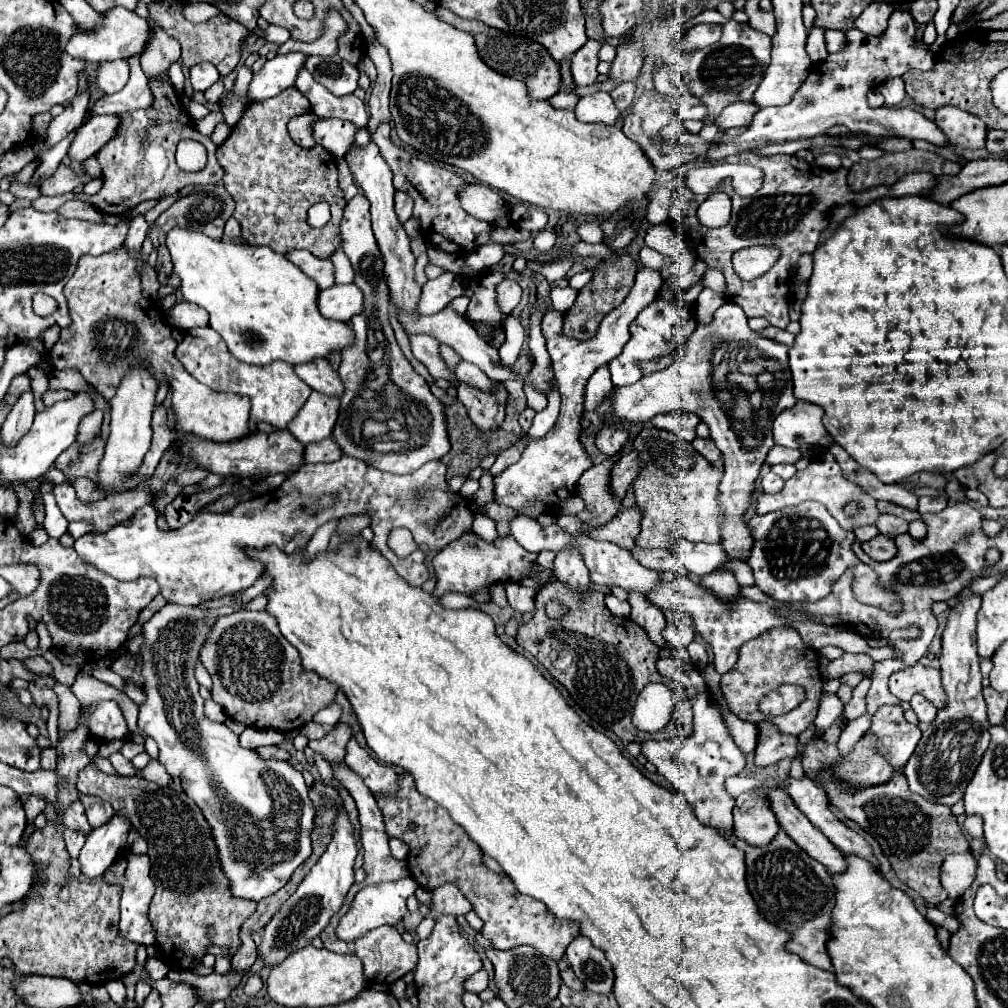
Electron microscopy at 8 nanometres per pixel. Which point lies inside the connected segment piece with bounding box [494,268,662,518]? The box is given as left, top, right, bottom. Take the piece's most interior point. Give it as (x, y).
(543, 479)

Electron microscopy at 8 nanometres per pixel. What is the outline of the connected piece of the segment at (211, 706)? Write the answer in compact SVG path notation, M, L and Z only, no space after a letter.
M208 700L208 702L204 704L204 710L206 710L206 716L208 716L212 722L224 722L224 720L226 720L224 710L222 710L214 700Z

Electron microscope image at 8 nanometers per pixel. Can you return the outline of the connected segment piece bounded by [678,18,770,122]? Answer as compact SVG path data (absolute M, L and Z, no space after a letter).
M722 18L722 38L706 48L680 54L678 72L684 76L690 92L708 106L710 122L732 102L750 102L756 86L762 80L764 66L770 62L770 36L754 30L750 24L740 24L732 18Z

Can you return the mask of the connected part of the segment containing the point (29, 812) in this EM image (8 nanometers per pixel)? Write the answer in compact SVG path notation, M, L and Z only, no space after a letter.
M22 796L20 798L22 800L22 804L24 804L24 810L26 810L26 818L28 818L28 826L26 826L26 834L28 832L32 832L32 828L34 828L34 818L40 814L40 798L36 798L36 796Z

